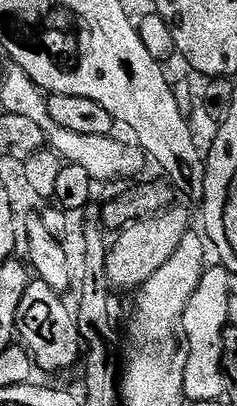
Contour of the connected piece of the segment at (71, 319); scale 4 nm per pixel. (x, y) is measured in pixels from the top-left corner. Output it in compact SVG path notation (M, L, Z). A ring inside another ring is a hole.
M33 279L16 311L16 331L23 347L34 357L37 369L44 372L64 372L67 368L77 367L82 356L81 338L77 317L73 309L63 304L61 295L56 293L46 282Z

